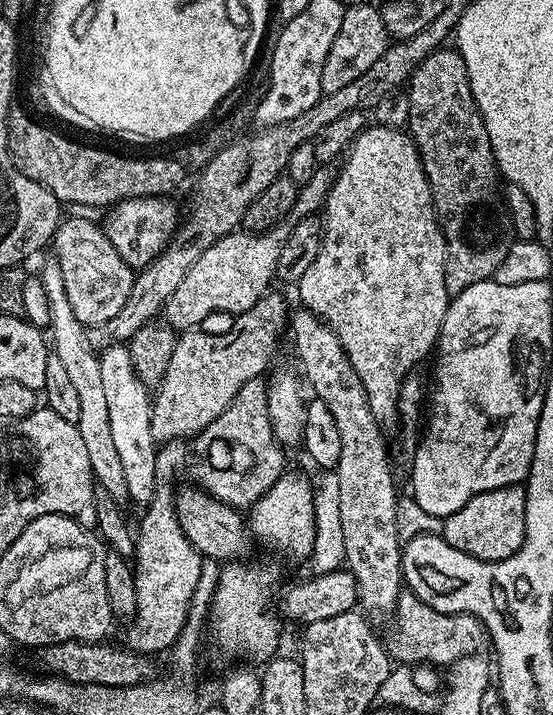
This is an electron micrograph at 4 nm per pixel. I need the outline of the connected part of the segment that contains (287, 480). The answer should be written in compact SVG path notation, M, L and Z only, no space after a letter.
M291 472L285 473L252 505L246 516L247 531L253 537L256 535L268 548L277 548L288 556L308 558L314 546L314 496L311 483L307 484L302 477Z

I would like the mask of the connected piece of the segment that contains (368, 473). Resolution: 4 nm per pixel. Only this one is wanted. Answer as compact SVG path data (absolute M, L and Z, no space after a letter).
M300 306L297 309L290 316L290 336L292 332L292 344L300 359L299 371L307 387L308 384L312 387L311 395L330 406L330 414L334 414L342 442L342 454L334 471L339 483L344 563L356 579L359 607L373 621L384 620L395 613L402 591L402 541L396 534L398 491L392 477L392 464L388 461L385 429L374 418L366 390L362 390L362 382L358 382L358 374L354 374L354 366L350 366L350 358L346 358L346 350L342 350L342 342L338 342L332 327L325 320L319 320L309 308Z

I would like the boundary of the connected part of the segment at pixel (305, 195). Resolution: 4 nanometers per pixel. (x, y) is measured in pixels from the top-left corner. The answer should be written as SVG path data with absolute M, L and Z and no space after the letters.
M332 164L317 165L310 181L297 189L294 205L286 218L276 223L268 232L235 230L218 238L212 246L187 271L172 297L164 304L162 316L169 326L177 330L196 330L203 320L211 318L215 312L239 314L250 310L270 291L276 280L278 254L294 226L319 213L328 192L336 180L337 169Z

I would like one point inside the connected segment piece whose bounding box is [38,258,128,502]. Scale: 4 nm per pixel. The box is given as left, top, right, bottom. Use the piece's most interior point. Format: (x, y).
(69, 341)

